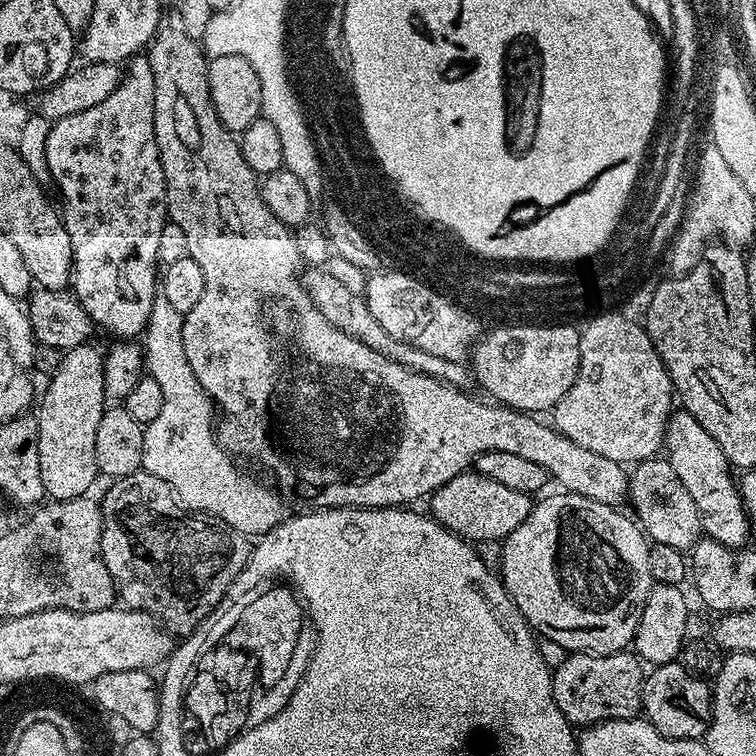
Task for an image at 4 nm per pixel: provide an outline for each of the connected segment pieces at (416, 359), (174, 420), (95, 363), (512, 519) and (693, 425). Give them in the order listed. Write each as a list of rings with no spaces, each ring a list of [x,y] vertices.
[[[305,267],[302,279],[314,306],[322,310],[322,318],[338,326],[338,330],[366,342],[366,346],[370,346],[372,350],[378,350],[388,360],[398,362],[398,366],[406,366],[406,370],[441,380],[444,384],[449,384],[451,388],[464,390],[469,387],[468,383],[470,385],[473,383],[474,376],[467,363],[450,358],[438,358],[438,354],[426,354],[426,350],[418,350],[418,346],[410,346],[406,342],[398,342],[398,338],[390,338],[390,334],[386,334],[386,330],[382,330],[382,325],[375,320],[374,314],[370,314],[367,299],[361,293],[342,286],[342,282],[338,282],[338,278],[334,278],[334,274],[330,274],[327,267]]]
[[[163,294],[157,295],[150,310],[148,327],[142,333],[142,349],[143,367],[146,369],[147,375],[153,376],[158,382],[158,387],[162,389],[162,411],[158,413],[158,418],[154,418],[154,422],[150,422],[145,427],[142,438],[141,469],[154,474],[154,478],[165,480],[183,507],[193,512],[206,512],[209,516],[226,522],[243,536],[259,538],[270,530],[274,530],[286,519],[283,500],[285,497],[275,487],[267,488],[262,481],[247,476],[235,464],[237,461],[229,455],[225,445],[218,439],[217,433],[214,431],[214,420],[212,424],[214,402],[202,390],[198,378],[194,378],[194,370],[190,370],[190,362],[186,362],[186,346],[182,346],[183,325],[184,313],[174,310],[174,306],[170,306],[170,302],[166,302]]]
[[[85,342],[65,351],[60,358],[60,365],[50,373],[52,380],[44,397],[39,397],[40,412],[36,416],[38,422],[38,466],[42,466],[42,486],[45,493],[54,500],[69,500],[79,496],[87,496],[93,490],[92,483],[98,480],[96,459],[94,458],[94,437],[98,435],[98,422],[102,422],[102,414],[106,407],[104,396],[104,359],[102,352],[91,348]]]
[[[469,470],[450,478],[450,482],[433,492],[430,503],[432,519],[437,520],[455,536],[463,536],[469,542],[477,542],[484,539],[503,541],[505,536],[518,530],[518,526],[526,522],[534,500],[527,492],[509,490],[507,486],[502,486],[491,478]]]
[[[676,410],[668,420],[663,447],[670,466],[674,466],[674,474],[682,478],[682,486],[686,486],[690,498],[694,498],[698,506],[703,535],[727,548],[743,549],[747,545],[744,543],[748,540],[750,521],[740,497],[737,477],[726,454],[722,454],[722,446],[718,446],[702,426],[698,426],[698,418],[694,418],[694,414]]]

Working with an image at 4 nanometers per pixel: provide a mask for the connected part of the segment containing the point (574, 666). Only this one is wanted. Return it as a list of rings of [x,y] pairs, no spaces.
[[[631,651],[611,652],[605,656],[594,656],[591,652],[578,652],[568,654],[565,661],[554,669],[552,693],[558,710],[562,710],[568,723],[573,726],[600,724],[603,720],[634,720],[642,712],[645,679],[645,669],[642,667],[641,661]]]

